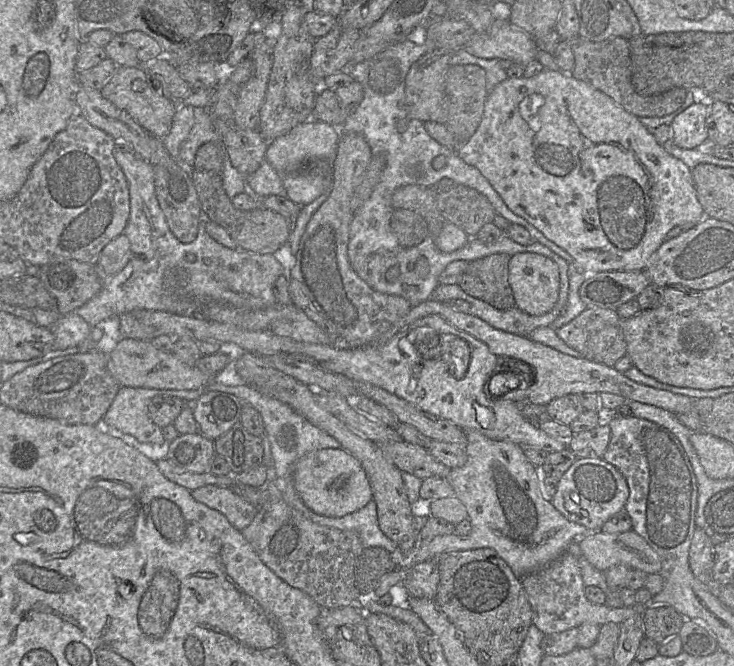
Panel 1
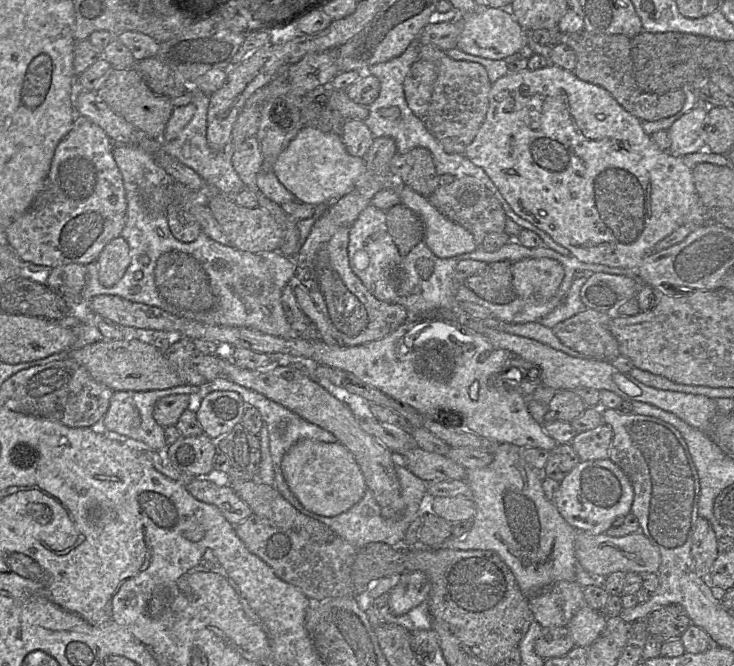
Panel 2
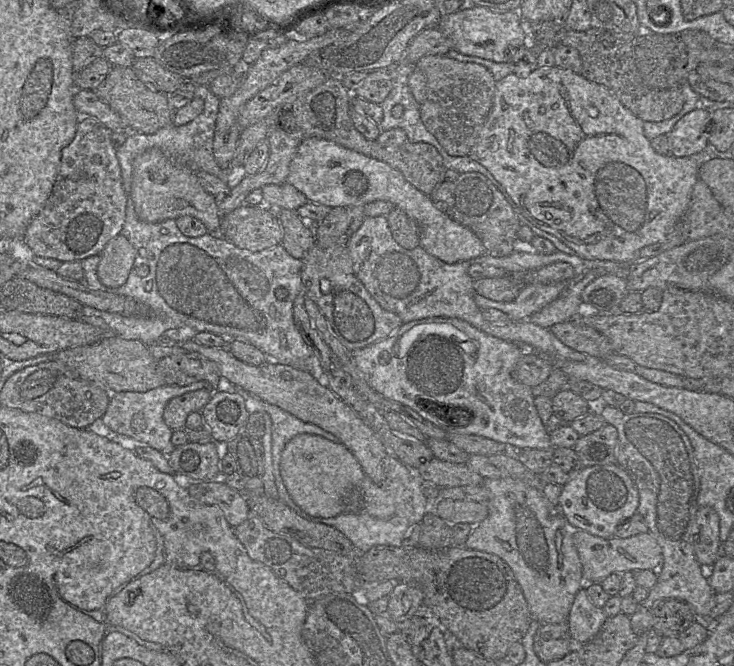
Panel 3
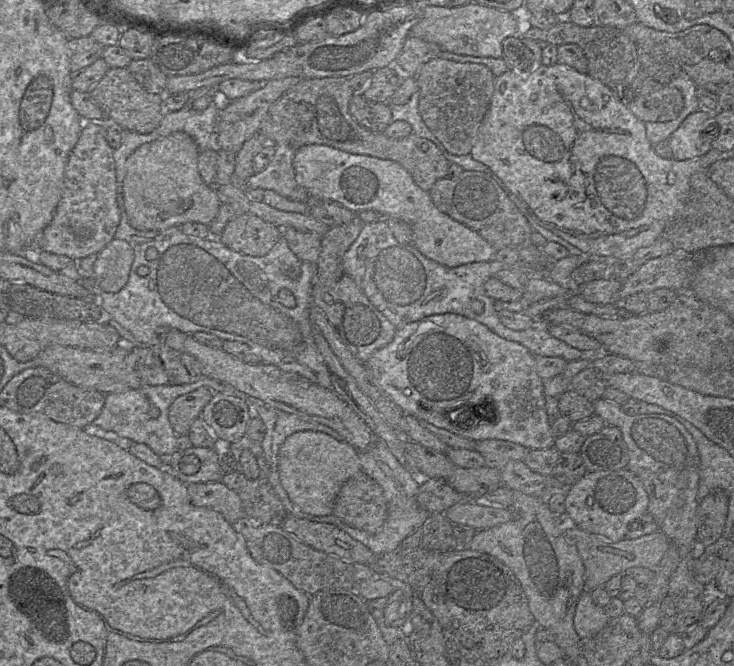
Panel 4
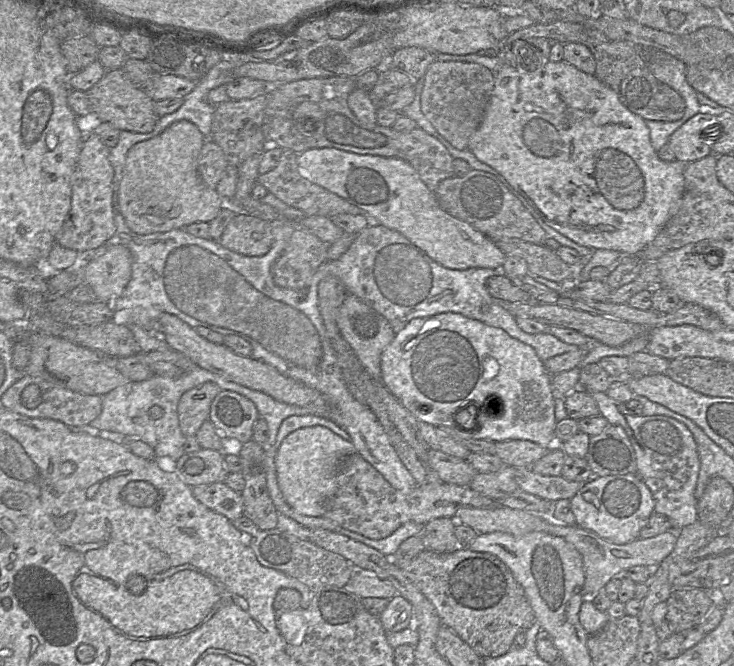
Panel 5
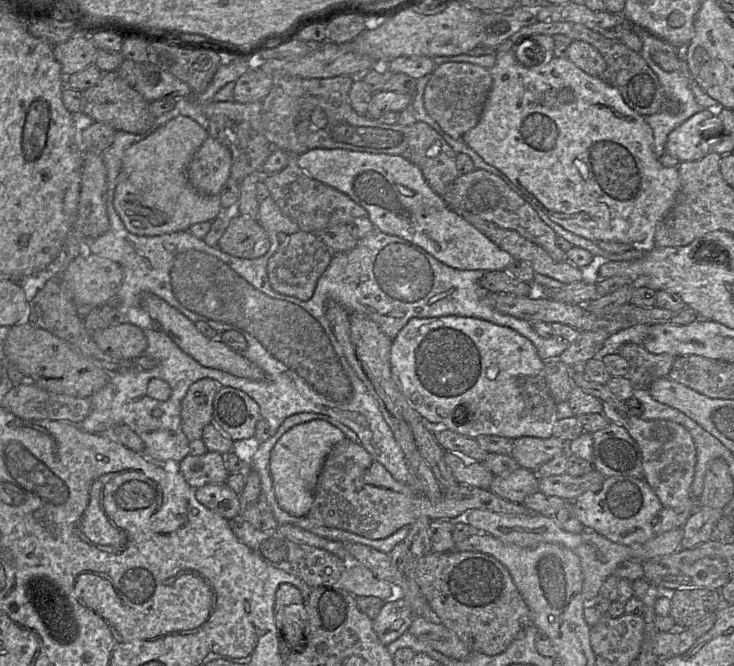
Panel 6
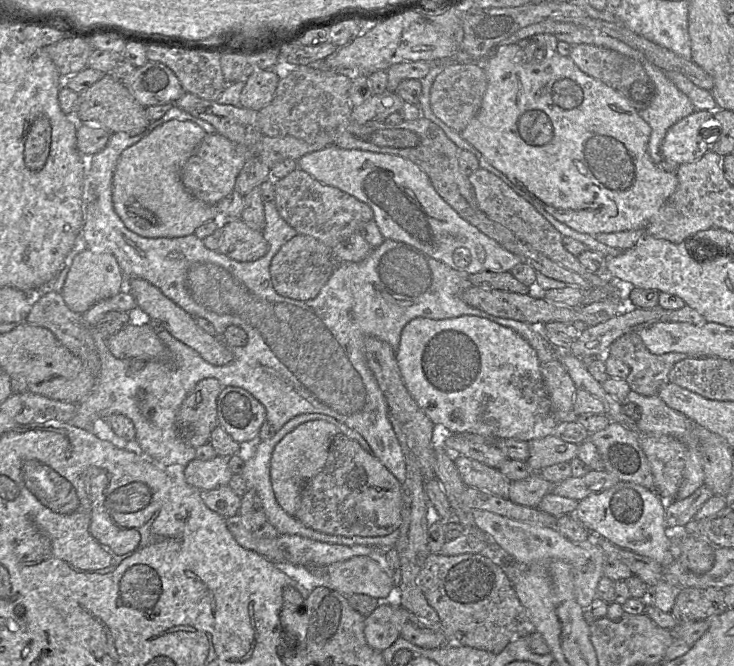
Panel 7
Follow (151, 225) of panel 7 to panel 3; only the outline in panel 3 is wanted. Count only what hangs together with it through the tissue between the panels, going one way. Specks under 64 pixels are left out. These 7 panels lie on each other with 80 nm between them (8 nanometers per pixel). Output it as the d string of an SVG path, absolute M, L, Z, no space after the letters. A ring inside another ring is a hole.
M157 148L140 153L133 161L131 198L139 220L159 223L180 216L192 216L201 221L209 234L220 234L220 213L217 199L205 191L194 171L172 161Z

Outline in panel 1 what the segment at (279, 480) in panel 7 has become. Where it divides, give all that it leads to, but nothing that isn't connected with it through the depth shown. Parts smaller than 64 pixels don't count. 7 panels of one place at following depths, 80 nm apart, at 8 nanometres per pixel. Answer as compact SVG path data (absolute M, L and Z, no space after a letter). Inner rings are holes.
M342 447L316 450L298 459L294 469L294 487L310 510L327 517L343 517L356 512L373 499L362 465Z

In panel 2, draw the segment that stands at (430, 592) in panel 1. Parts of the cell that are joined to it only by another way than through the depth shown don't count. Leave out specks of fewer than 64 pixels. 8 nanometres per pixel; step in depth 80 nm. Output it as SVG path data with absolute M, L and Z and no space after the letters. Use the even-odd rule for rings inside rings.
M420 571L405 573L400 576L397 585L389 593L389 612L396 616L405 615L427 602L430 580Z

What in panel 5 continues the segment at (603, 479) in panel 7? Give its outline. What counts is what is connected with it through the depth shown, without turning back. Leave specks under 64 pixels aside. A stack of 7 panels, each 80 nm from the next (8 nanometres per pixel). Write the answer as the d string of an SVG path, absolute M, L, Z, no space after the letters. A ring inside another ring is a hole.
M516 468L515 478L519 490L551 501L571 499L585 484L568 481L561 475L544 476L532 468Z

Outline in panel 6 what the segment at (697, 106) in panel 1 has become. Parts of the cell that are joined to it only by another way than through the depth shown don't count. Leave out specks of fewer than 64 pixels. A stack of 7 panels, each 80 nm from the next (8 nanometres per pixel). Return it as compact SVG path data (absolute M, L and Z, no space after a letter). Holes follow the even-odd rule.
M701 109L669 133L665 153L680 162L702 159L711 151L707 133L713 123L716 123L716 116L707 109Z

